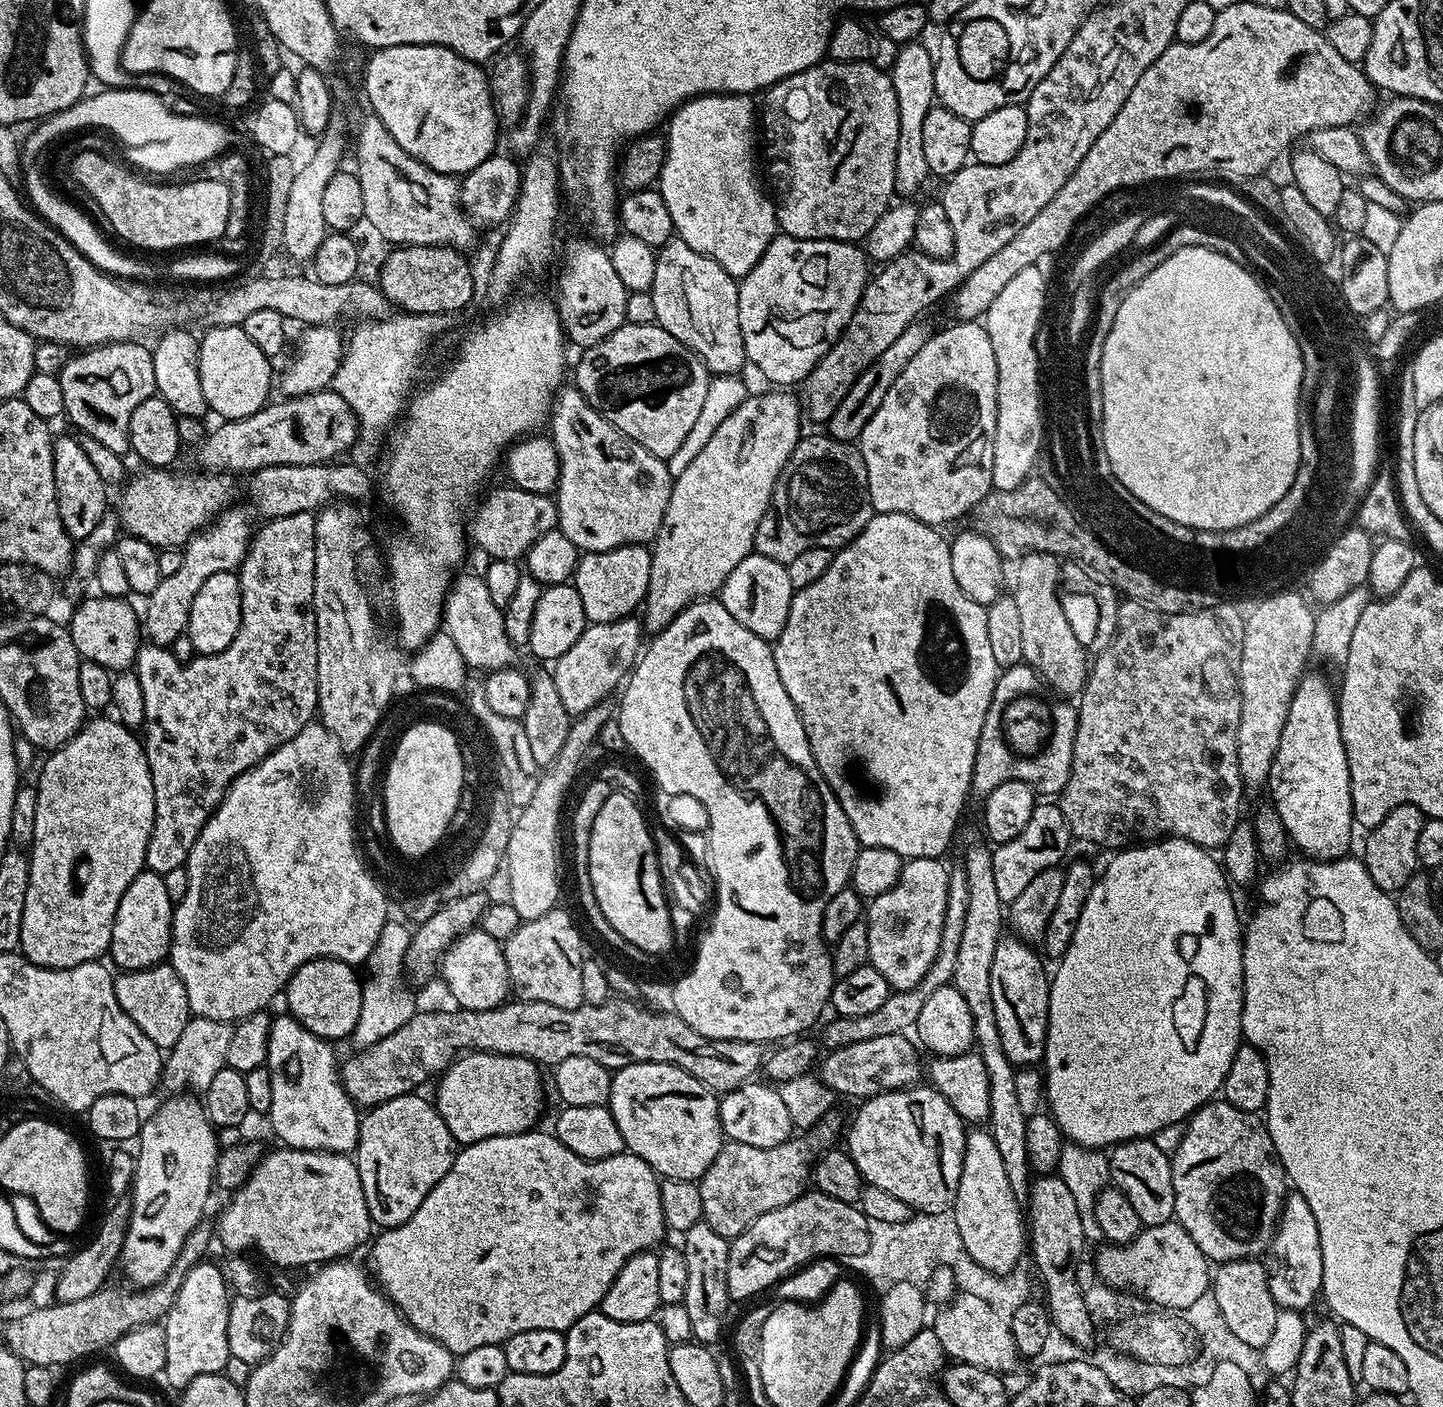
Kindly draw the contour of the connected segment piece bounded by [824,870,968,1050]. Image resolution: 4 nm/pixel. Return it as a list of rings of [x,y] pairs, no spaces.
[[[960,870],[953,871],[948,881],[948,905],[942,926],[942,942],[930,970],[926,970],[926,974],[922,978],[922,982],[918,982],[918,986],[905,992],[893,991],[886,998],[886,1002],[882,1002],[882,1006],[878,1006],[878,1010],[873,1010],[870,1014],[862,1014],[861,1016],[833,1015],[832,1021],[824,1028],[825,1049],[831,1050],[850,1046],[854,1042],[866,1042],[869,1038],[882,1038],[886,1034],[904,1034],[915,1029],[918,1014],[921,1012],[926,998],[930,998],[930,994],[934,994],[934,990],[952,982],[954,962],[958,954],[958,942],[962,938],[962,925],[966,922],[967,905],[968,883],[964,881],[964,873]]]

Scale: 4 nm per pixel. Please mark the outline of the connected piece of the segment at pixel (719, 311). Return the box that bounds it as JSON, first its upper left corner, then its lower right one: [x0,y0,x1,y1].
[650,238,744,358]

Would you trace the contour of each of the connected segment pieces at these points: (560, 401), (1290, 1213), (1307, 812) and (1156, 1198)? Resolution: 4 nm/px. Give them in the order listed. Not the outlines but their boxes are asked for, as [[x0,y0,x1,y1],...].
[[546,386,674,553],[1267,1194,1324,1313],[1267,675,1352,860],[1108,1137,1173,1228]]

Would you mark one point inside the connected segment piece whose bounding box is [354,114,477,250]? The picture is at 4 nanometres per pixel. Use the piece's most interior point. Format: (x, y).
(405, 202)

